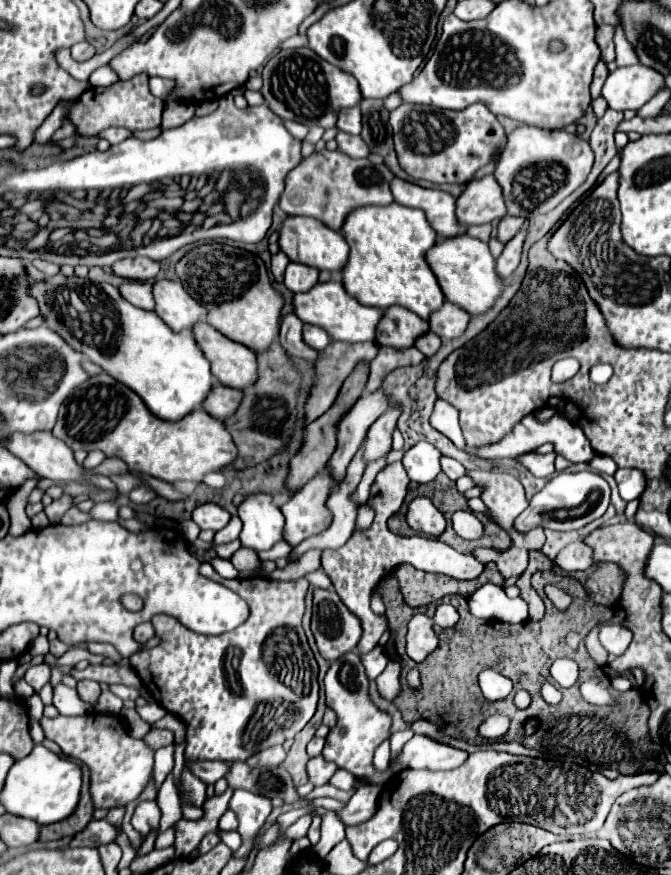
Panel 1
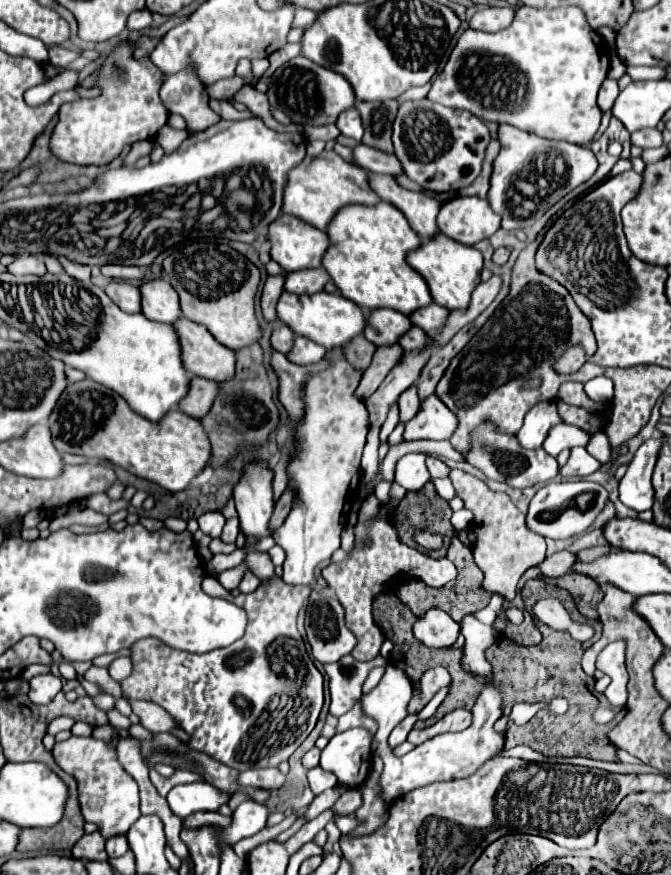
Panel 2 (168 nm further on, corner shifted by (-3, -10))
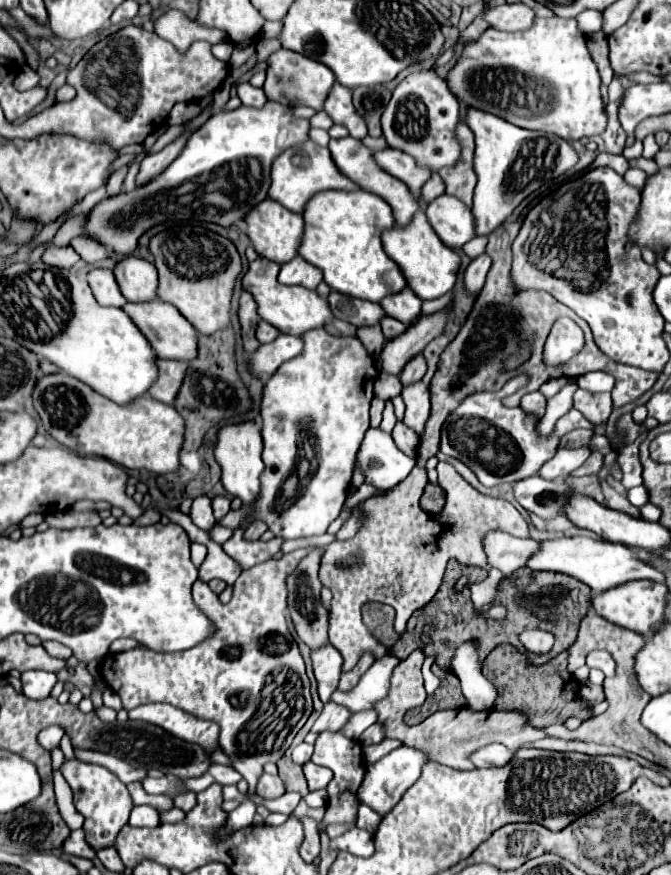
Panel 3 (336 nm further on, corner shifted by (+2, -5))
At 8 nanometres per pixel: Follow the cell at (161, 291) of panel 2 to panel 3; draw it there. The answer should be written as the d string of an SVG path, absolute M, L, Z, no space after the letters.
M129 255L115 265L113 273L115 281L119 281L119 291L127 301L141 303L157 299L157 269L153 263Z

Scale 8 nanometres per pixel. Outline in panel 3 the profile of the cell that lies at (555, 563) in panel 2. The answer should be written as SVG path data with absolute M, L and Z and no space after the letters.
M491 531L483 535L483 551L487 553L487 561L491 567L499 569L505 577L525 565L527 557L537 551L537 543L533 539L511 537L503 531Z

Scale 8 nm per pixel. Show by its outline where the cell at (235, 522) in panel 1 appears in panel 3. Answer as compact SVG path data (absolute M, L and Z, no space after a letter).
M217 495L217 497L213 497L213 501L211 501L211 507L213 507L213 515L215 515L215 519L221 519L227 511L229 511L229 497L225 497L225 495Z

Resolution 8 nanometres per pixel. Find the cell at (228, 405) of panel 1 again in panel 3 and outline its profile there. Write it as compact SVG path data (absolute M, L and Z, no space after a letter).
M157 359L157 365L159 365L159 377L157 377L155 385L151 385L147 395L161 403L171 405L183 383L187 365L185 365L185 361L163 361L163 359Z

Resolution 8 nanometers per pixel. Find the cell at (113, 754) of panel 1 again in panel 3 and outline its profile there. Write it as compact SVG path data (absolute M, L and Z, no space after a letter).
M77 759L65 761L61 765L61 773L73 789L73 799L75 799L77 811L85 817L83 831L87 835L89 845L95 851L105 849L105 845L113 845L113 841L115 841L117 833L121 831L121 827L129 821L129 811L133 809L127 787L111 771L107 771L105 767L81 763Z

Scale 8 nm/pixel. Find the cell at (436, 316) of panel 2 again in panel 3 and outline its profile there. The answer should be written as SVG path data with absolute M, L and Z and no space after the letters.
M409 287L403 289L403 293L393 293L391 297L383 297L379 305L387 317L395 317L405 325L413 323L421 313L421 299Z

